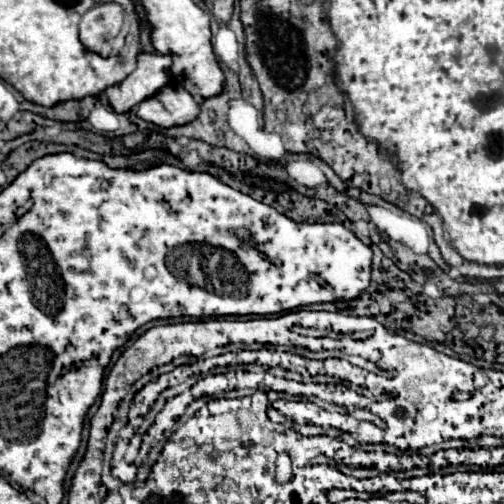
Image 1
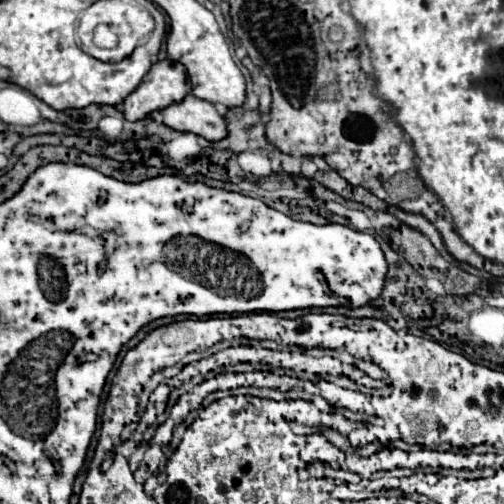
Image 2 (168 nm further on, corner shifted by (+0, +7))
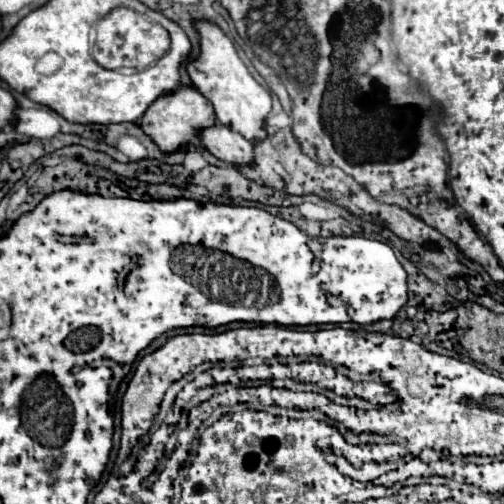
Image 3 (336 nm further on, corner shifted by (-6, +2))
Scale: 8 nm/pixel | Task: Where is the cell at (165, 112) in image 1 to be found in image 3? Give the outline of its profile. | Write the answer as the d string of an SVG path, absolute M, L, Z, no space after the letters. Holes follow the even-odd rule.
M215 124L203 130L203 134L199 134L199 140L213 156L223 162L229 162L233 166L253 164L253 144L223 124Z

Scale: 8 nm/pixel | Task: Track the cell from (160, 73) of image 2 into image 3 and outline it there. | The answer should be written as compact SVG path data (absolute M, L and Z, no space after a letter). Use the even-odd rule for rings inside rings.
M181 86L179 90L175 90L175 94L155 100L147 108L147 114L139 122L141 130L165 154L177 152L181 146L191 144L191 140L197 138L201 130L205 130L209 126L215 126L215 124L217 124L217 118L215 118L215 112L213 112L213 104L203 94L199 94L195 88L189 88L189 86Z

